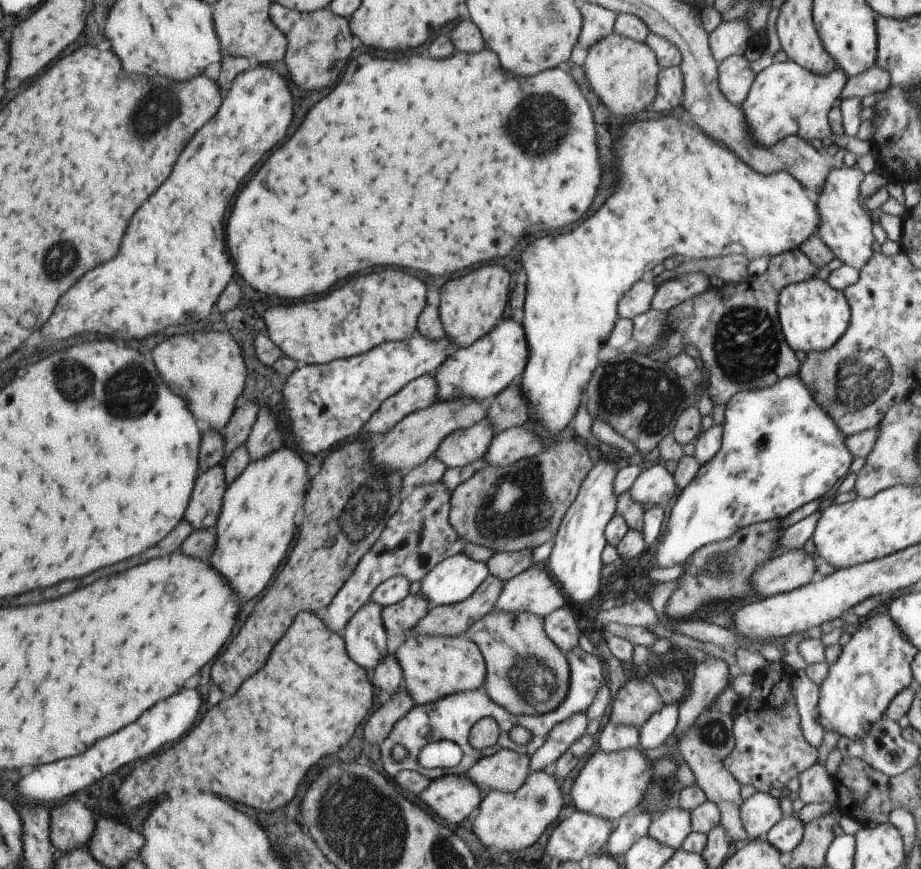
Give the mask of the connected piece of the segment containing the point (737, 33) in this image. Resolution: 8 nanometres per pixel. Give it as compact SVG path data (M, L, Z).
M749 15L736 21L722 21L710 35L711 52L715 60L722 63L730 56L744 53L749 38Z

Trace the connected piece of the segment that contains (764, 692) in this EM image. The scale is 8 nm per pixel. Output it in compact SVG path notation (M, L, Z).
M770 662L766 668L760 686L748 699L739 700L732 713L736 731L735 750L724 760L724 767L738 780L740 785L750 786L754 791L769 793L770 790L782 790L792 778L803 774L806 768L815 767L819 761L819 750L813 748L802 735L799 718L792 692L792 679L788 680L790 670L782 668L781 662Z

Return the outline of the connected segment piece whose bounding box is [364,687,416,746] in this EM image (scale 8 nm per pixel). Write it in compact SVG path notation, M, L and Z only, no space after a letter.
M400 688L392 698L372 714L372 718L366 724L364 730L364 742L376 746L381 746L383 740L388 738L388 734L394 724L402 718L416 704L412 696Z

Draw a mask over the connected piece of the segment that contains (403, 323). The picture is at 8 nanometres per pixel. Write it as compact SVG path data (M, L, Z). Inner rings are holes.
M386 268L366 276L356 276L348 286L338 288L320 300L270 308L266 312L267 333L286 355L298 362L326 364L336 358L364 354L382 342L408 340L416 330L416 320L424 307L424 282L404 270Z

